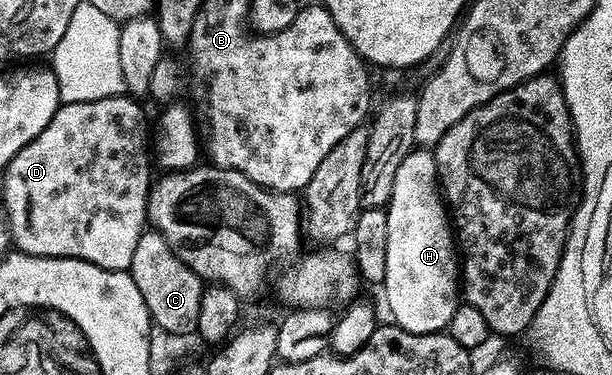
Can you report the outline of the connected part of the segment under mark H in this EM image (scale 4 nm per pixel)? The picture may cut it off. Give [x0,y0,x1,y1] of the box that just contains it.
[382,148,462,333]

